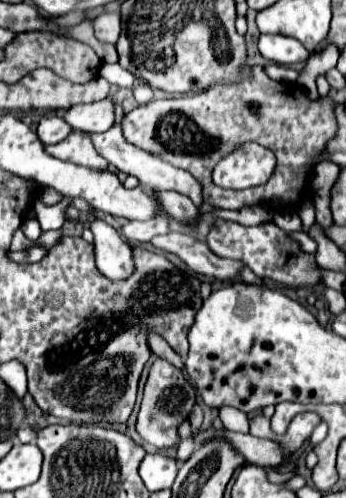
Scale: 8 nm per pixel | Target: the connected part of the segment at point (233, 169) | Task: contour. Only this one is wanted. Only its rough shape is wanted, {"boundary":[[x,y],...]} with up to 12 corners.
{"boundary":[[245,142],[213,168],[213,184],[243,190],[269,180],[275,156]]}

